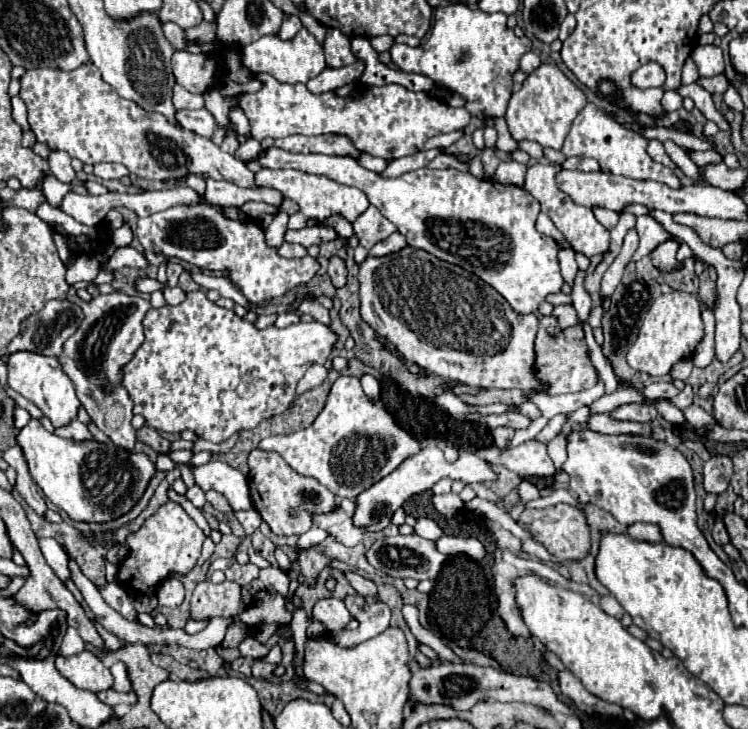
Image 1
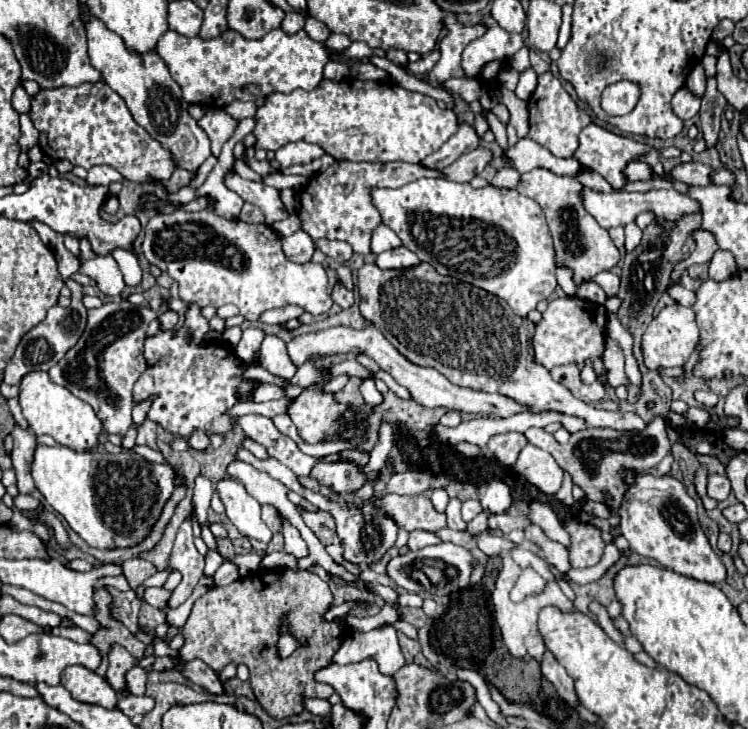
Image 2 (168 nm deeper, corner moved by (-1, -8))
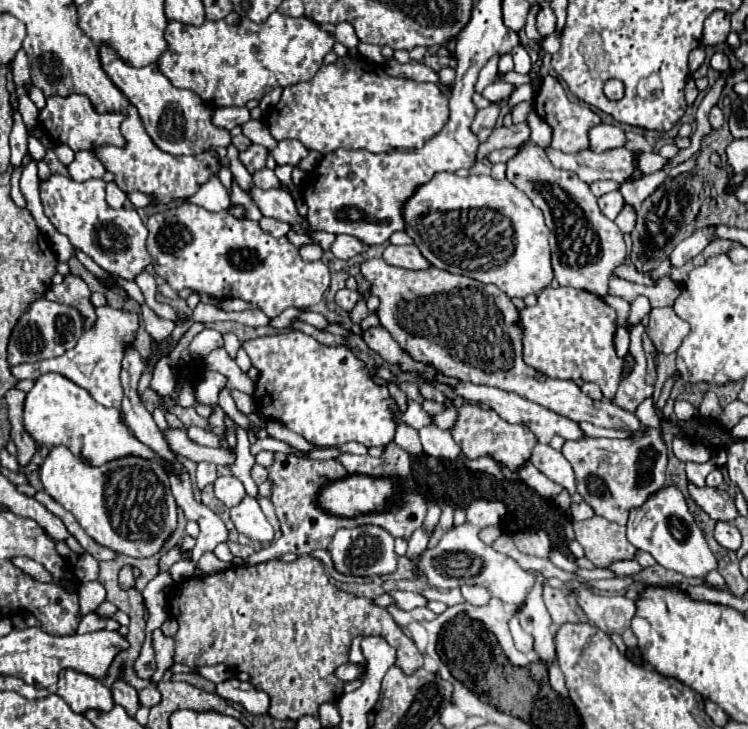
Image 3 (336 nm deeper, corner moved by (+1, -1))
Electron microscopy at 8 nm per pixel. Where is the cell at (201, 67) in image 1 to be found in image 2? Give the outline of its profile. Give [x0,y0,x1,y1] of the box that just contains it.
[156,28,386,108]

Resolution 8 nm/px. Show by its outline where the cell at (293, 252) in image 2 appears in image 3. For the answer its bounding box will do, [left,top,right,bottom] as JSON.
[300,243,322,261]

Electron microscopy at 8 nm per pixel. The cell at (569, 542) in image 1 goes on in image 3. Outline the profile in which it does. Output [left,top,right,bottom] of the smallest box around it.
[574,517,636,567]

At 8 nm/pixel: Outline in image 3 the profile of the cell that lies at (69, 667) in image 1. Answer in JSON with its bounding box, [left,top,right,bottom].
[58,669,114,713]

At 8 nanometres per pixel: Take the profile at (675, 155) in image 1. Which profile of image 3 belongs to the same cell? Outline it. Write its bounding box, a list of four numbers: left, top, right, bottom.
[670,225,716,267]

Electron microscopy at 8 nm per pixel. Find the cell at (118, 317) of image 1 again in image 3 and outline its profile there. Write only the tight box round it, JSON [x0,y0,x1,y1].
[12,305,138,409]

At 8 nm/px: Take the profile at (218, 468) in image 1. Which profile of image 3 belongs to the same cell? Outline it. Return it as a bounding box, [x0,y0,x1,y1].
[230,495,274,543]

